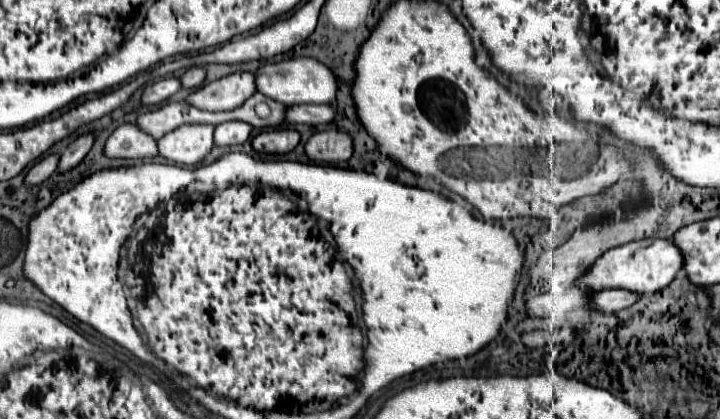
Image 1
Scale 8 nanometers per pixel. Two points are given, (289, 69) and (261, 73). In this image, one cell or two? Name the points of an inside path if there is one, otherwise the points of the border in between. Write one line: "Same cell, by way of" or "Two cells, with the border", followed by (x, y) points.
Same cell, by way of (274, 69)

